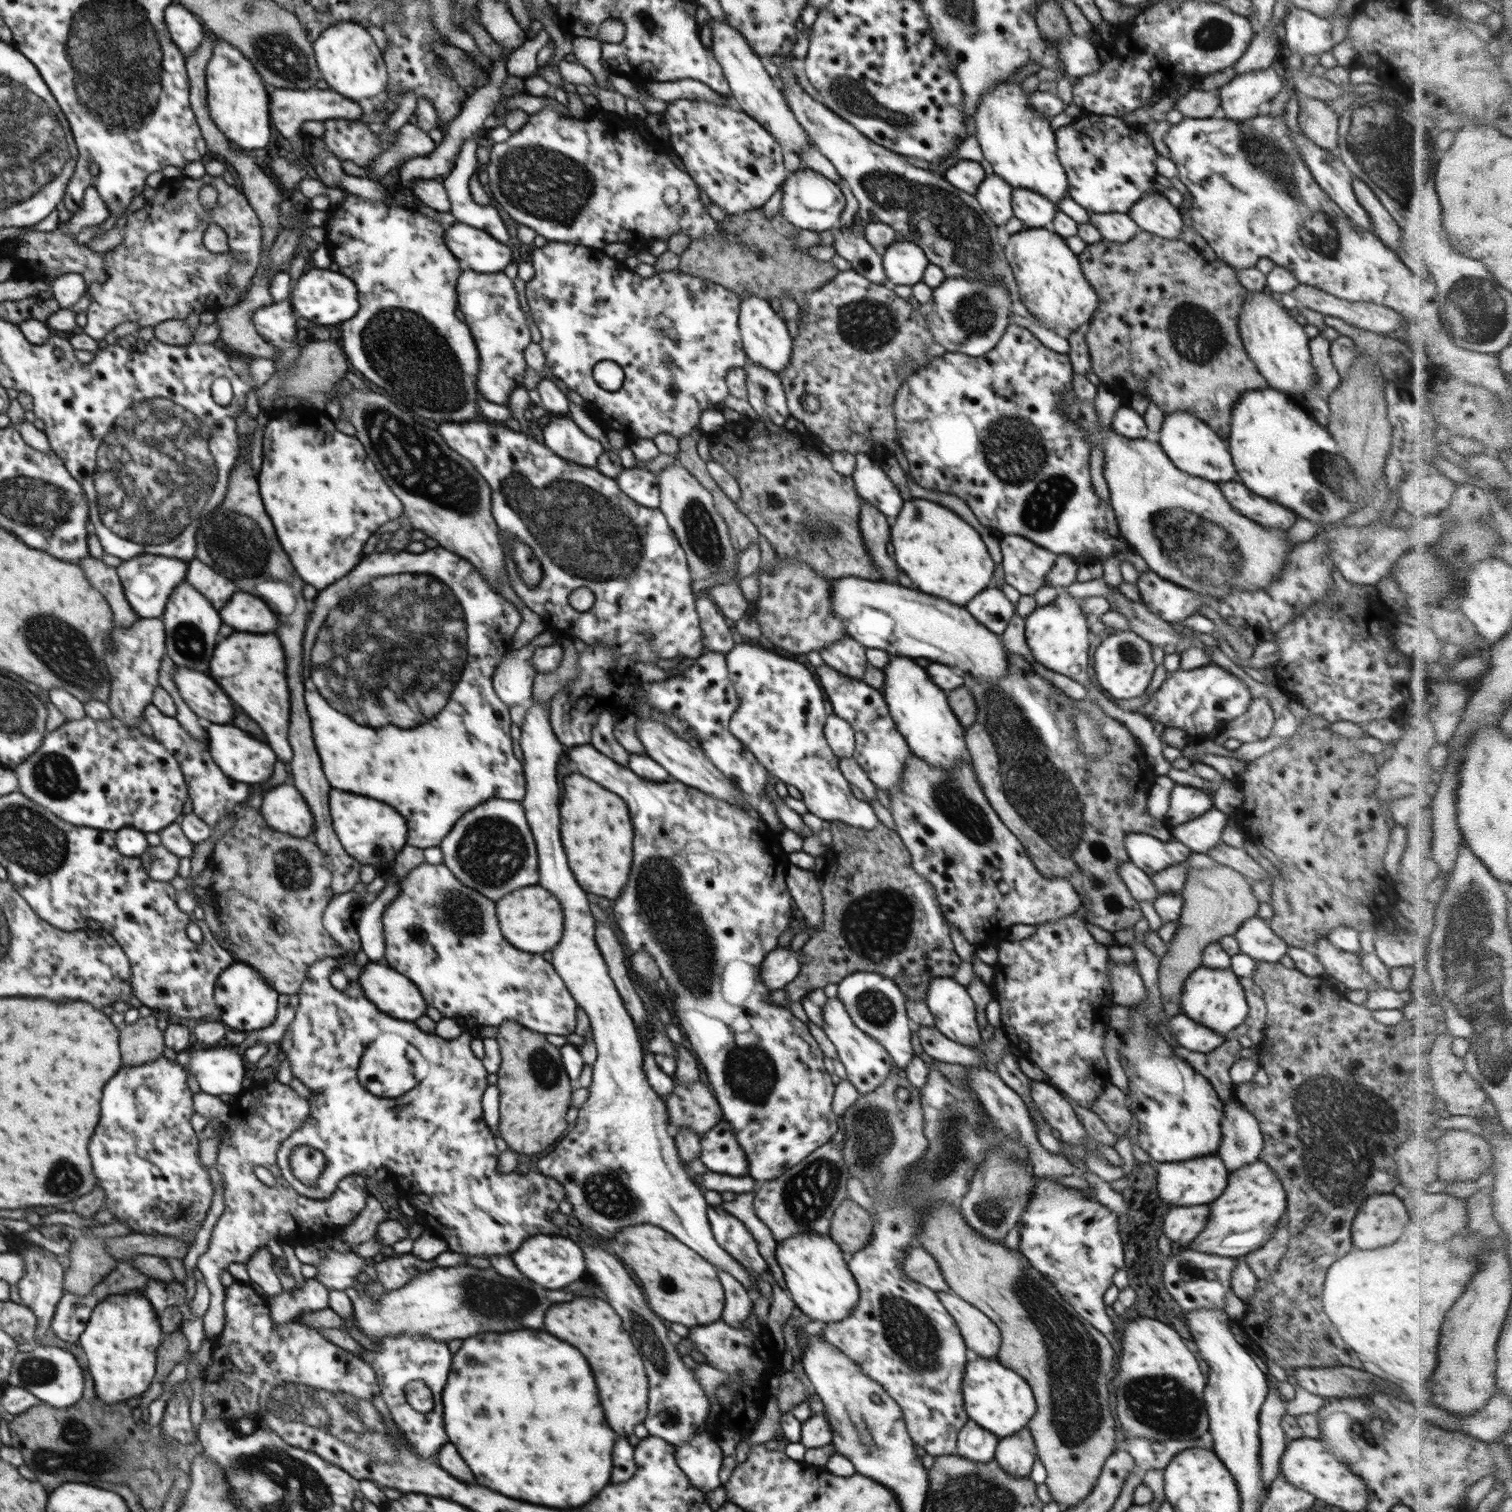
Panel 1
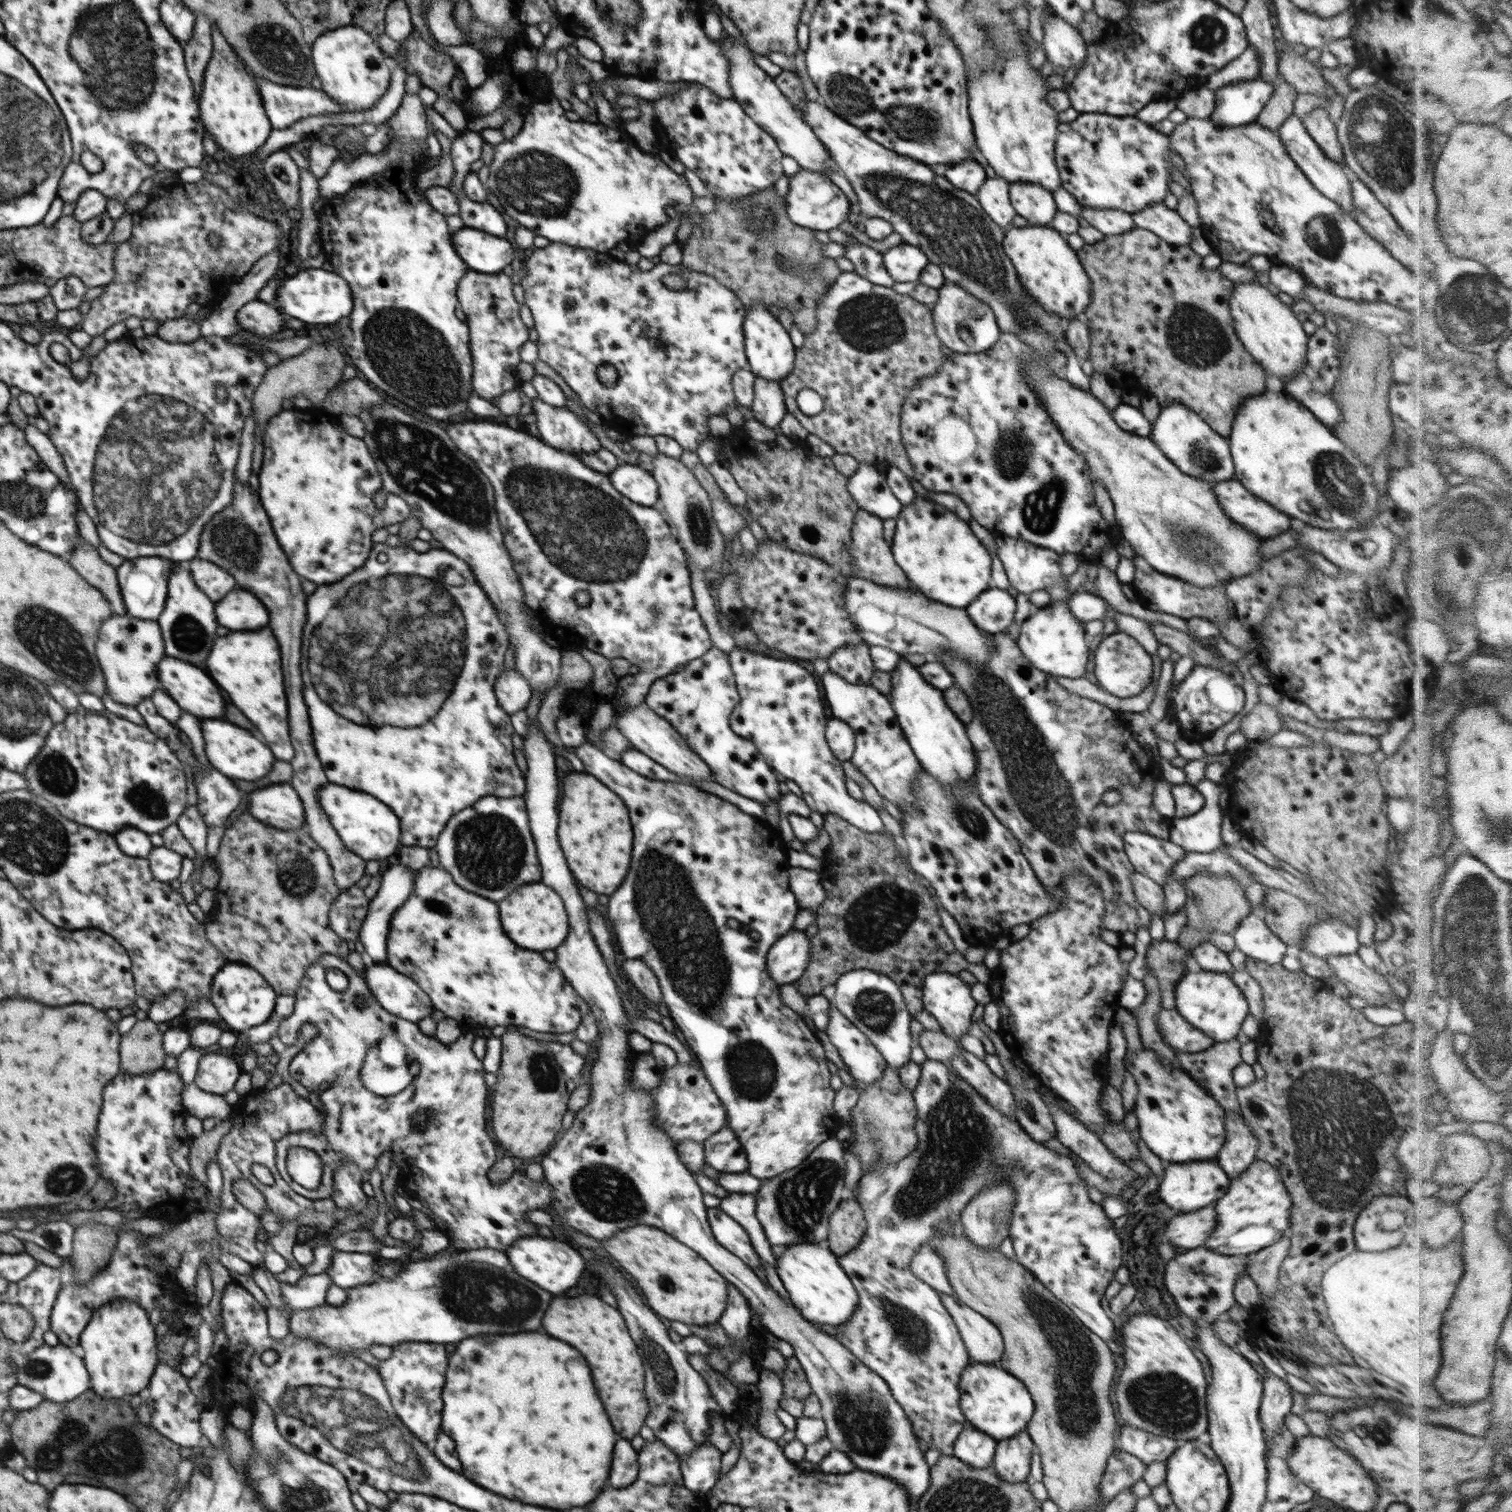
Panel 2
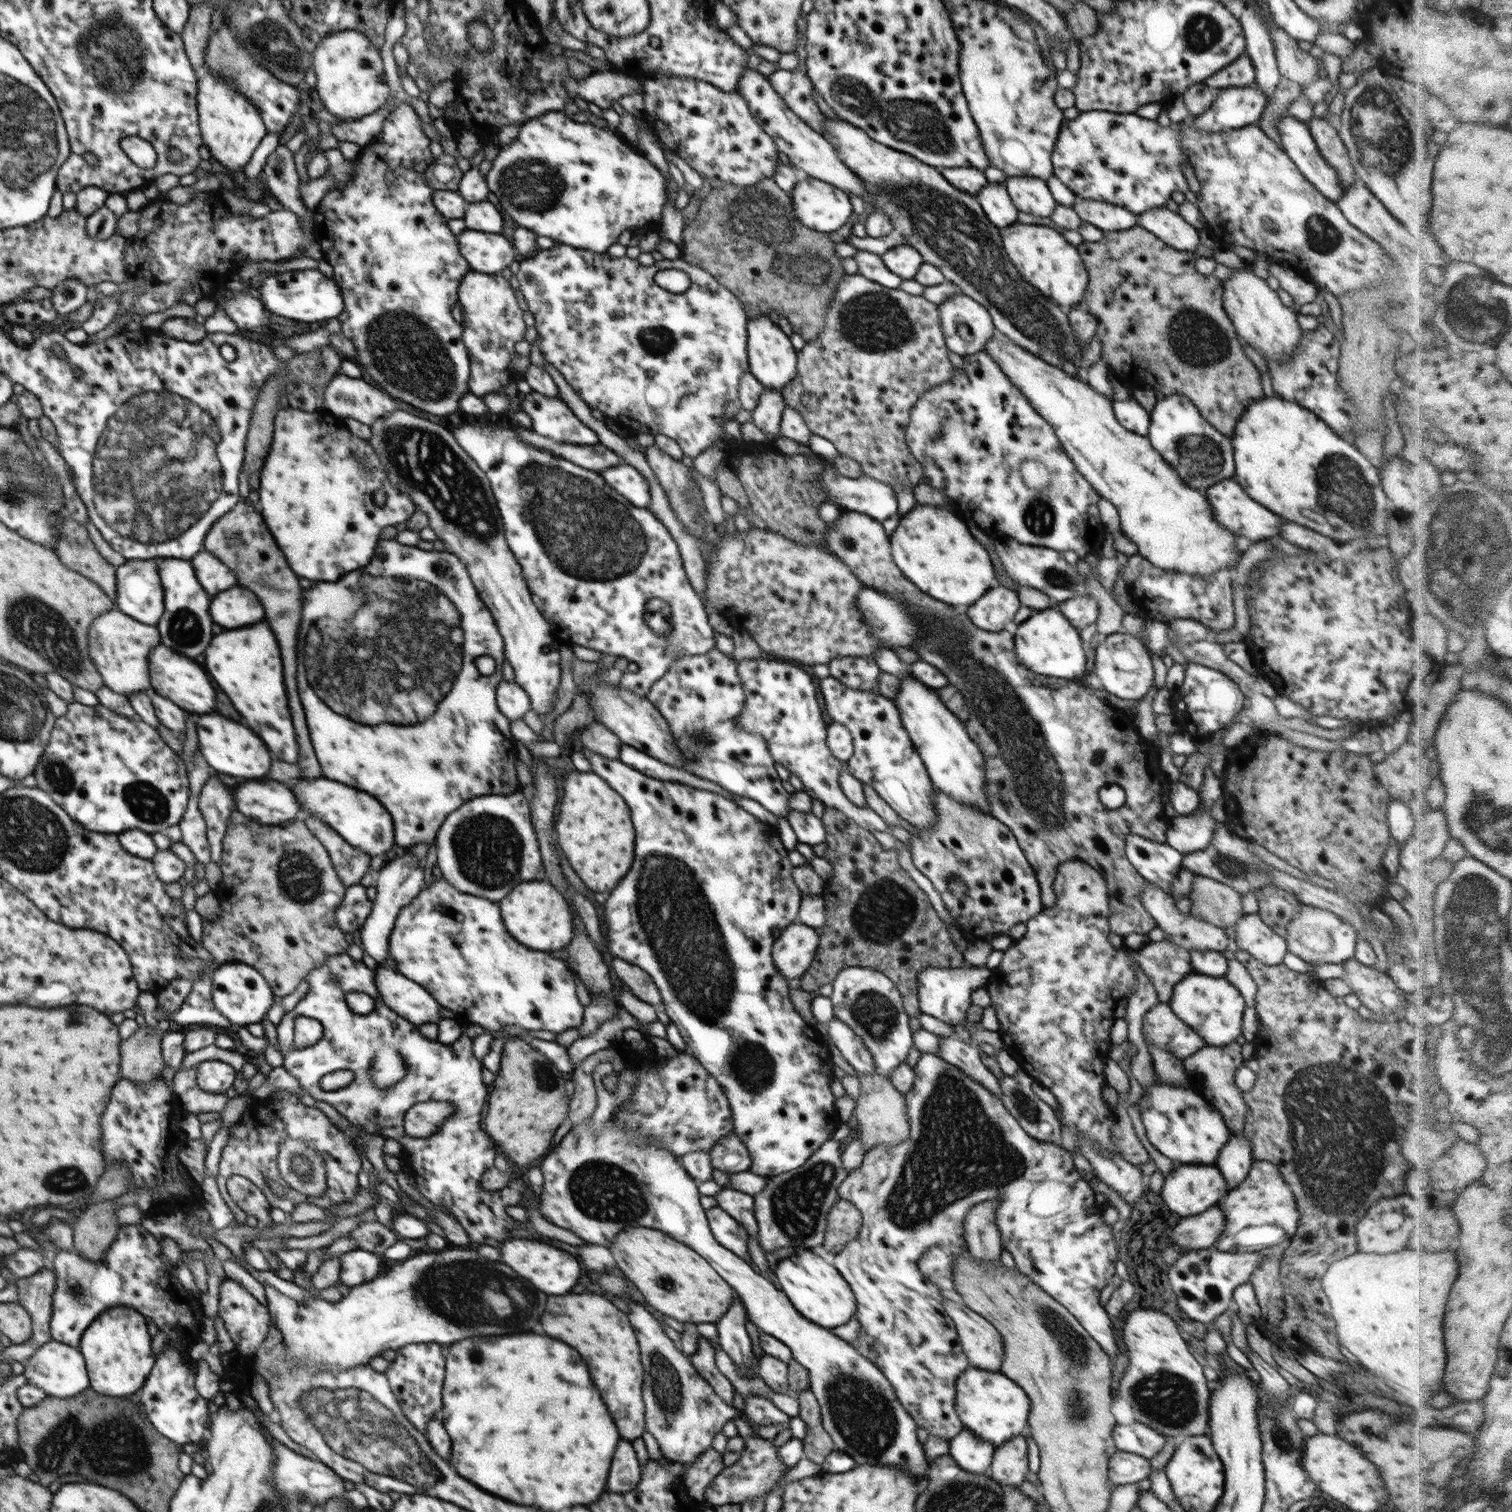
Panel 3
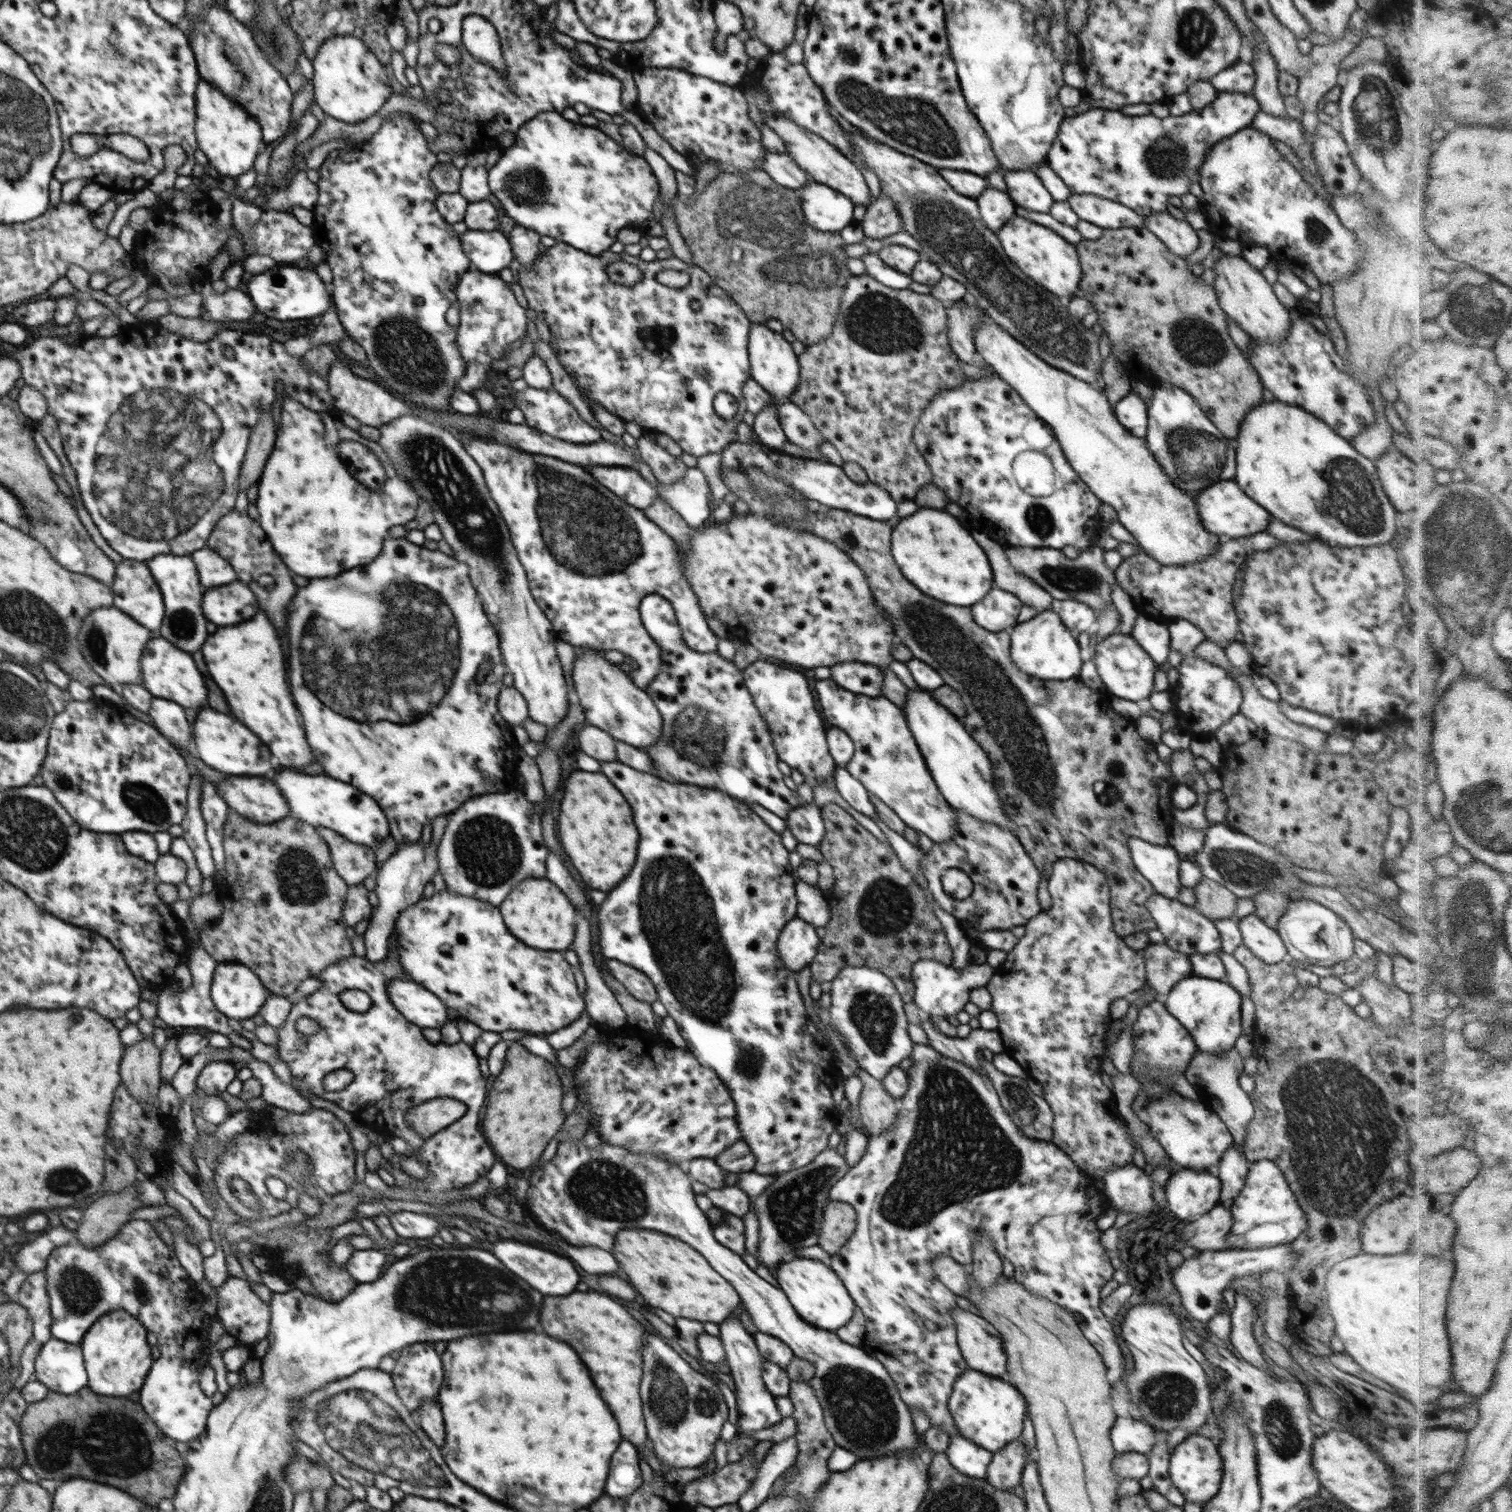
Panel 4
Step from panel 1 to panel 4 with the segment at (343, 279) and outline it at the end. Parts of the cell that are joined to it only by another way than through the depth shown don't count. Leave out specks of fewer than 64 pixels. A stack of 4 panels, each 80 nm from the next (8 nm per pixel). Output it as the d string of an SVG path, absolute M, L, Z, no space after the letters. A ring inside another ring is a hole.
M276 265L263 273L246 275L242 289L251 296L254 307L262 314L276 320L312 319L324 314L333 296L326 290L327 284L320 279L313 267L301 269L294 266Z

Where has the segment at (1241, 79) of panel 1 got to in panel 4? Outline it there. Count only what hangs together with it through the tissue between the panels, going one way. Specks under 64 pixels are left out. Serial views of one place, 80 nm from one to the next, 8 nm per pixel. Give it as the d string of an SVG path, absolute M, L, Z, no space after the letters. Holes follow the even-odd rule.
M1220 92L1216 100L1204 109L1192 110L1178 117L1126 116L1120 111L1102 108L1069 116L1064 118L1050 147L1047 165L1072 193L1100 196L1123 204L1144 217L1153 212L1164 212L1170 196L1181 197L1190 191L1192 183L1199 182L1202 161L1213 144L1251 126L1254 117L1261 112L1254 97L1253 93Z

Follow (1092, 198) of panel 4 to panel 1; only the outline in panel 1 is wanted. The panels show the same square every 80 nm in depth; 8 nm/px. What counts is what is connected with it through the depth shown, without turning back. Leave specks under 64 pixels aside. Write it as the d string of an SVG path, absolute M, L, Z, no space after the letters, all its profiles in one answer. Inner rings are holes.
M1090 212L1090 224L1094 225L1103 236L1104 240L1112 242L1128 242L1141 231L1141 228L1128 216L1120 212L1096 214Z

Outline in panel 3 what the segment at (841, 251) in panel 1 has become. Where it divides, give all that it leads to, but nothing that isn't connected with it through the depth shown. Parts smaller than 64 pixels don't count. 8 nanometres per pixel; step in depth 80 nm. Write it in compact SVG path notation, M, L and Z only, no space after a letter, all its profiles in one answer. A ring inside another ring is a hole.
M857 249L853 258L858 264L857 273L865 276L868 280L881 284L889 289L898 289L900 284L902 284L903 278L890 272L890 269L886 268L880 255Z

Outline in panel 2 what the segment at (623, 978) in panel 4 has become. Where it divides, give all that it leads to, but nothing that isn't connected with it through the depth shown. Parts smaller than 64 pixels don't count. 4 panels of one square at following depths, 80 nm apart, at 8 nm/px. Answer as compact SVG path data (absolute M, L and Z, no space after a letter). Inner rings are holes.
M626 959L622 963L623 974L644 995L645 999L660 1004L663 999L658 977L642 959Z

